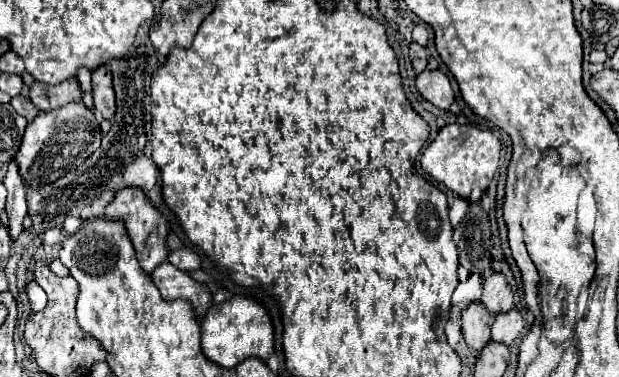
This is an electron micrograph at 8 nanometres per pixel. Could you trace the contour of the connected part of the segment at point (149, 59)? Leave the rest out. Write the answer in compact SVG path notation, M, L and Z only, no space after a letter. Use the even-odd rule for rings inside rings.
M150 21L140 25L136 45L132 45L132 53L128 53L128 57L108 61L114 79L116 115L106 137L102 137L94 111L82 101L68 103L52 113L38 113L38 117L28 123L20 151L16 153L16 161L26 185L28 213L32 215L36 231L42 233L50 227L60 227L68 215L80 215L84 203L88 203L88 199L96 199L106 189L118 191L122 187L140 187L150 193L158 185L160 173L150 155L150 77L158 67L158 53L148 39L150 25ZM78 165L80 169L76 169Z

